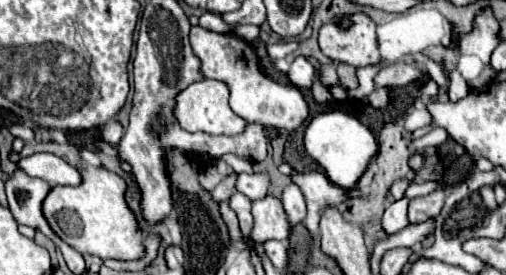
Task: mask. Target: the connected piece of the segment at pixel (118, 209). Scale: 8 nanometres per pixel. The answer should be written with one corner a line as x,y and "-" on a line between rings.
32,141
32,143
24,145
24,153
38,153
38,151
46,151
46,153
54,153
54,155
62,157
72,167
76,167
84,177
84,181
76,187
56,185
54,189
50,189
50,195
46,195
46,199
42,201
42,215
46,215
50,229
64,243
68,243
72,249
80,251
82,255
94,255
100,259
138,259
138,257
142,257
144,255
142,235
138,231
136,217
124,203
126,181
120,175
106,171
104,167
86,165
72,145
60,145
54,141
46,141
46,143

